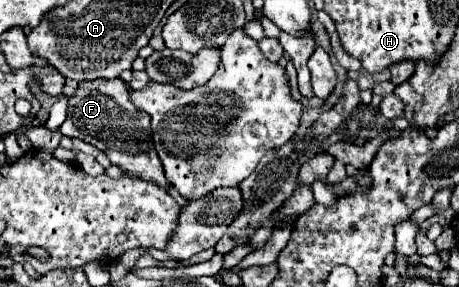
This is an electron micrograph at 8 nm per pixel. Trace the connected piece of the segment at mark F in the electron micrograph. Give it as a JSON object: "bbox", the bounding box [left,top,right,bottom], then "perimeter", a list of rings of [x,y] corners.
{"bbox":[60,78,168,188],"perimeter":[[[96,78],[80,82],[76,92],[68,98],[68,112],[60,132],[70,138],[82,138],[84,142],[100,148],[106,152],[112,164],[124,168],[124,172],[130,176],[154,180],[162,188],[168,186],[168,180],[162,172],[162,162],[154,150],[150,116],[132,104],[130,86],[124,80]]]}

